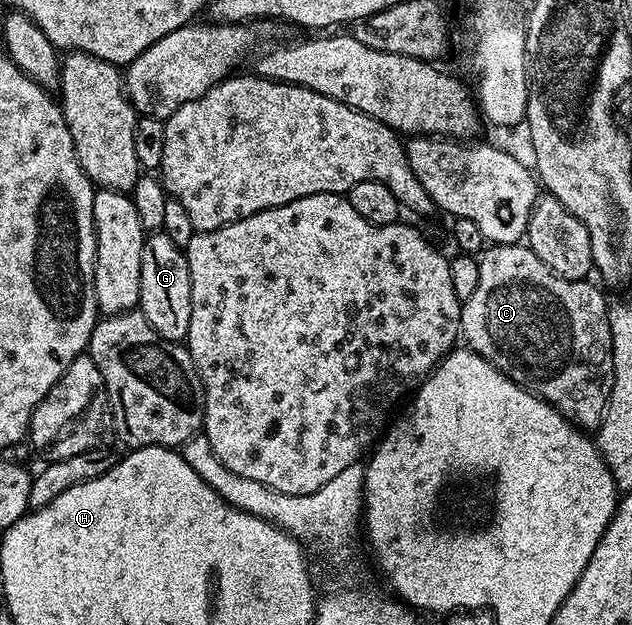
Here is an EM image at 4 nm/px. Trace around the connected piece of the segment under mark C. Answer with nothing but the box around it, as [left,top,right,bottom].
[459,242,615,430]

